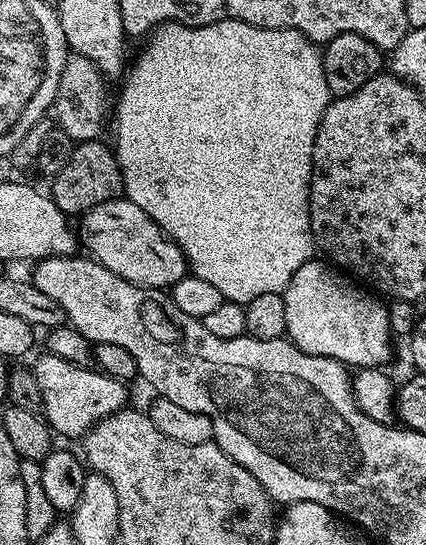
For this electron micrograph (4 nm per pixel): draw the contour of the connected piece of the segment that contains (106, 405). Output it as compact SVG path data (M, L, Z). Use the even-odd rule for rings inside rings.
M45 352L43 356L37 359L32 373L36 376L36 389L40 392L41 403L44 404L42 416L59 436L61 433L64 437L83 438L104 417L125 408L129 400L129 390L121 378L109 377L95 368L58 359L49 352Z

